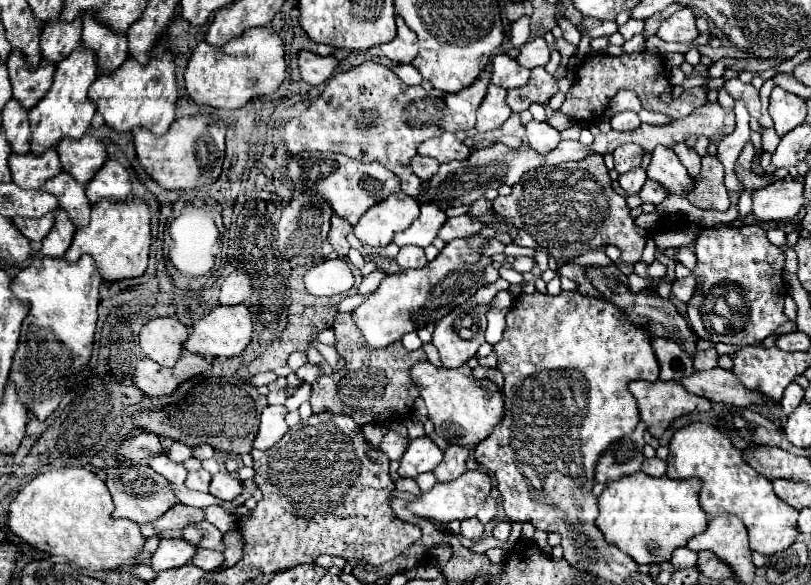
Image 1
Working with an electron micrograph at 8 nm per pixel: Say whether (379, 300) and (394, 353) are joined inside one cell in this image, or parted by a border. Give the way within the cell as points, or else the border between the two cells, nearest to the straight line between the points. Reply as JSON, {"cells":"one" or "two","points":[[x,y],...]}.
{"cells":"two","points":[[353,318],[356,327],[364,336],[366,347],[385,348],[385,346],[389,346],[389,344],[393,344],[397,340],[401,341]]}

